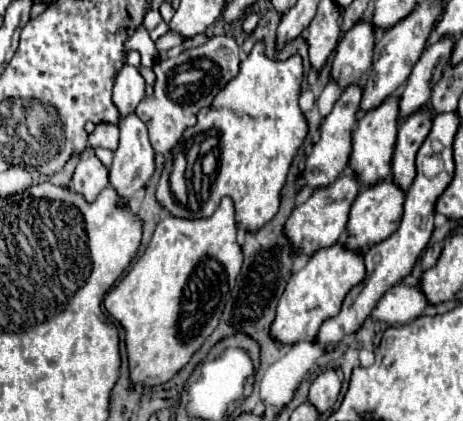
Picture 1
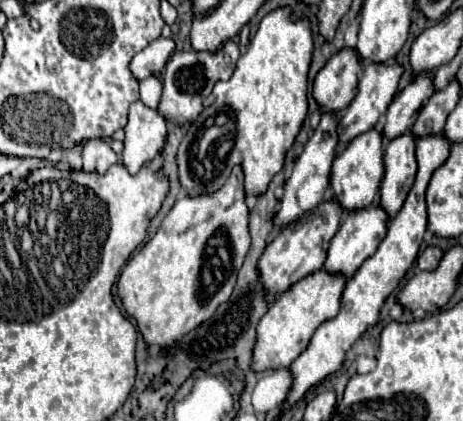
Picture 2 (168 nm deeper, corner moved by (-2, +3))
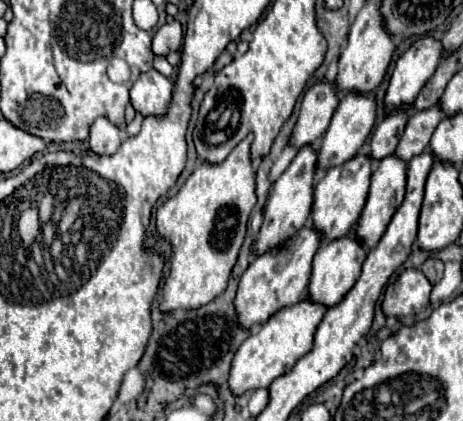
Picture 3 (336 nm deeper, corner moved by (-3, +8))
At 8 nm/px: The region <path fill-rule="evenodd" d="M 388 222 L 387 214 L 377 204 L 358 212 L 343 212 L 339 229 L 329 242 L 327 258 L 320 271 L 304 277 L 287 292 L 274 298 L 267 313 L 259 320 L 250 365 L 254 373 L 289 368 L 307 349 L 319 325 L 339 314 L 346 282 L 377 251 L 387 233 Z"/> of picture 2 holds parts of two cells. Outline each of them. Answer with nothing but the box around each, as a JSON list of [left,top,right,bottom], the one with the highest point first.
[[323,204,388,279],[250,268,347,373]]

